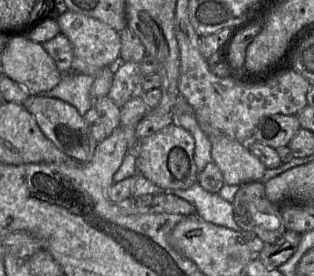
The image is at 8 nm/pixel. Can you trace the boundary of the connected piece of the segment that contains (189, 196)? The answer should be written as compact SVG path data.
M199 183L186 190L177 190L174 195L182 198L195 207L195 214L215 225L224 226L248 237L248 230L240 227L233 217L233 206L217 193L210 193Z

